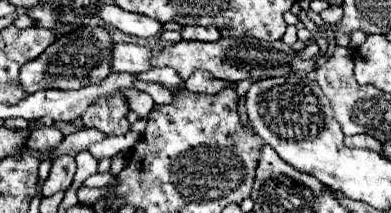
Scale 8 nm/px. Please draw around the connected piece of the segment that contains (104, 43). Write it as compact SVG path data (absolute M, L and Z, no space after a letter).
M80 27L60 39L56 39L38 59L24 63L18 73L18 81L26 93L36 93L40 89L82 89L86 85L98 83L110 75L110 47L112 39L102 27Z

